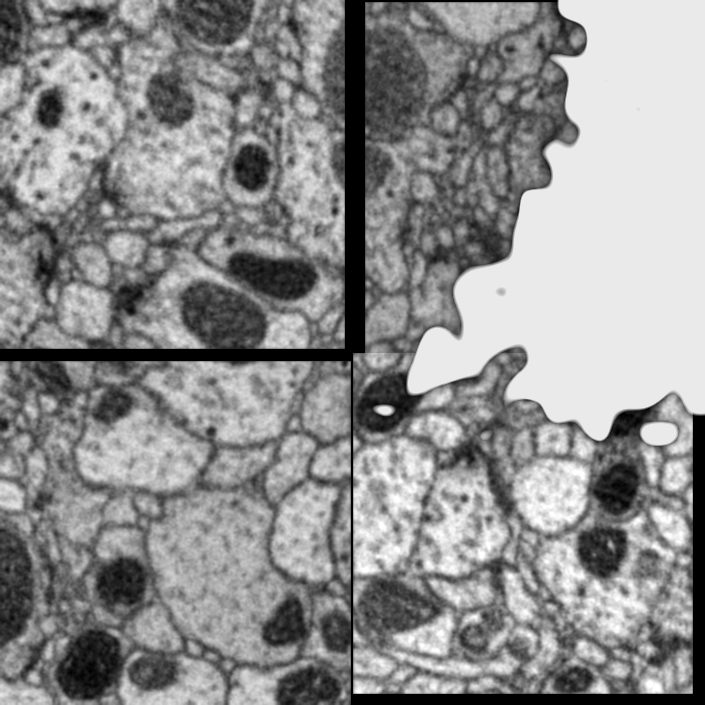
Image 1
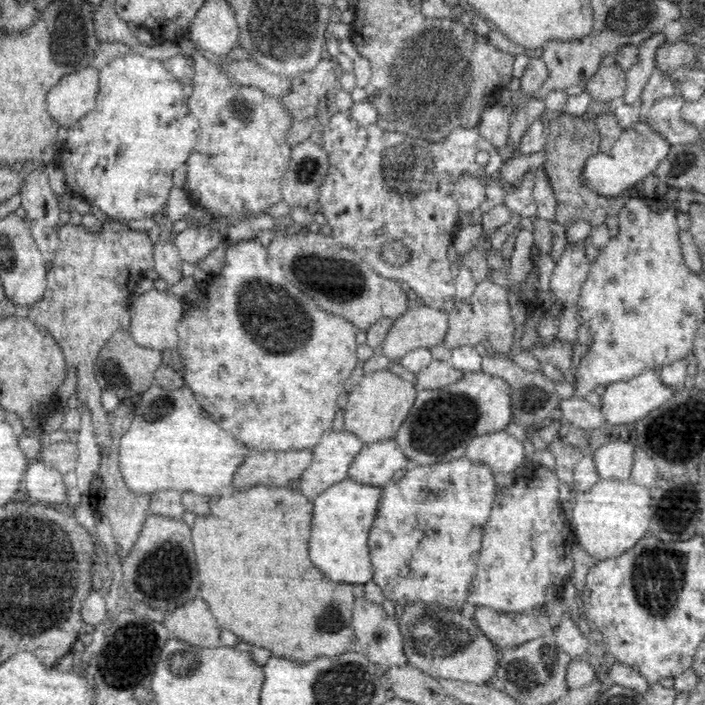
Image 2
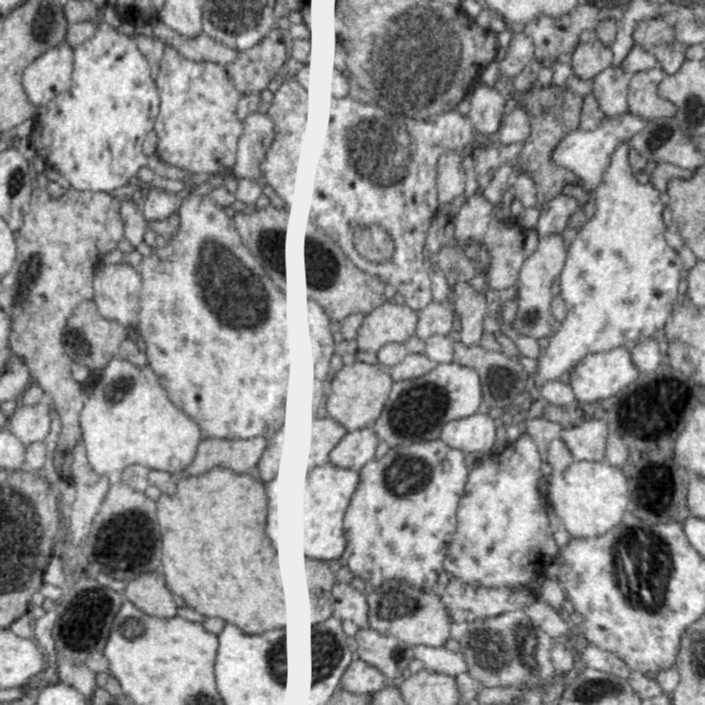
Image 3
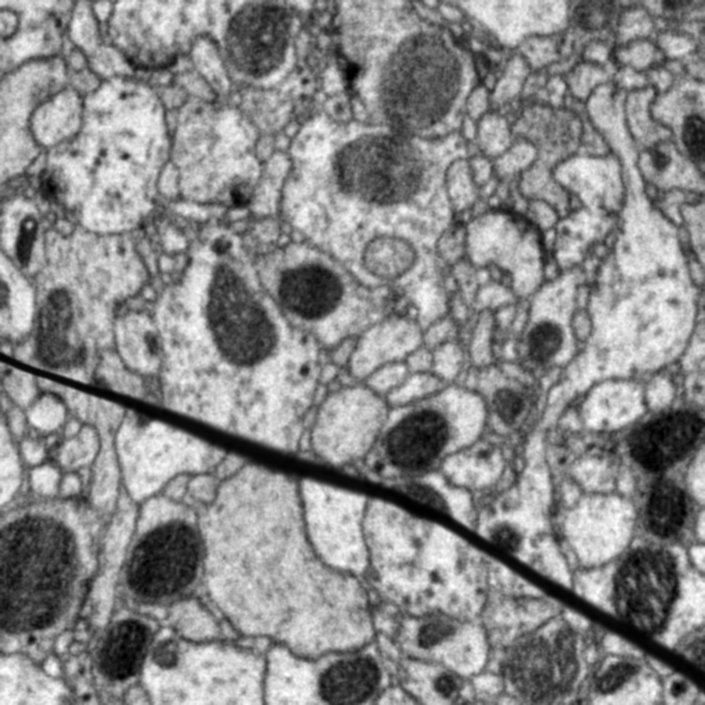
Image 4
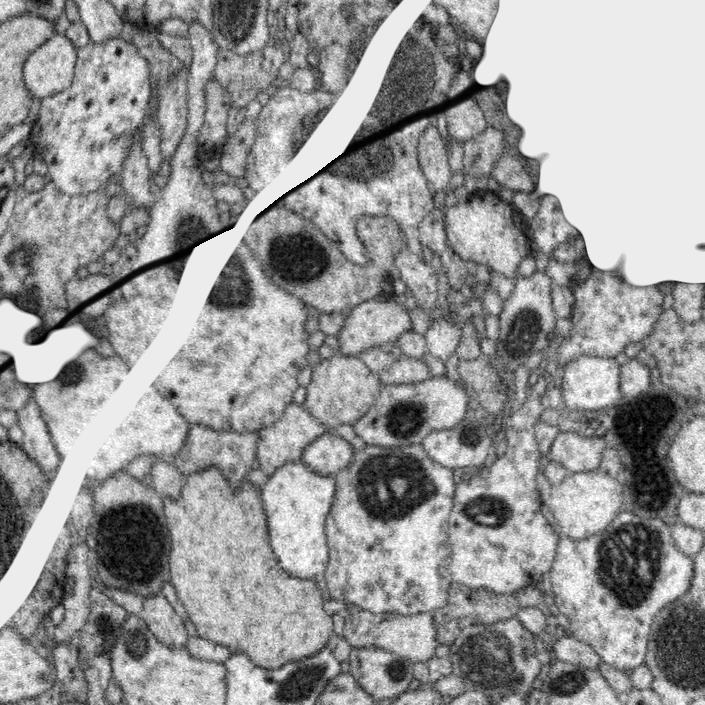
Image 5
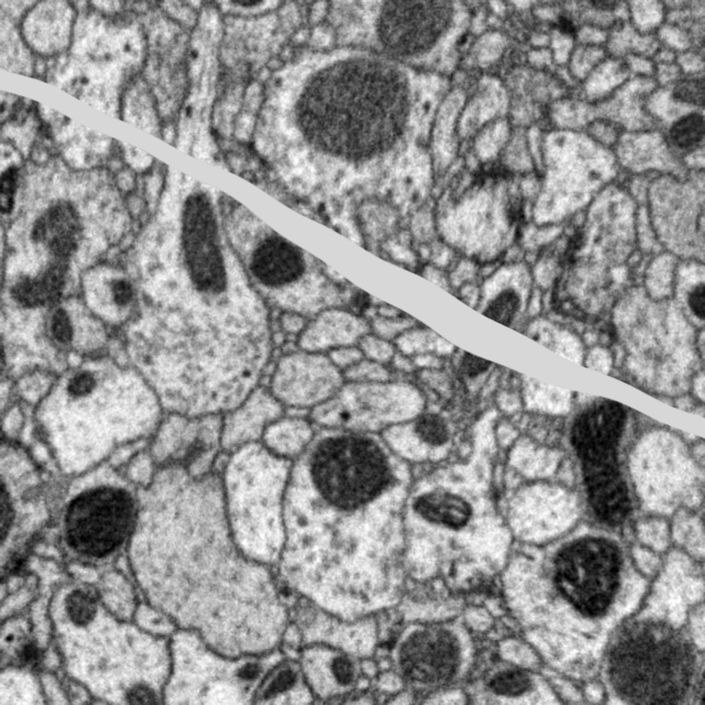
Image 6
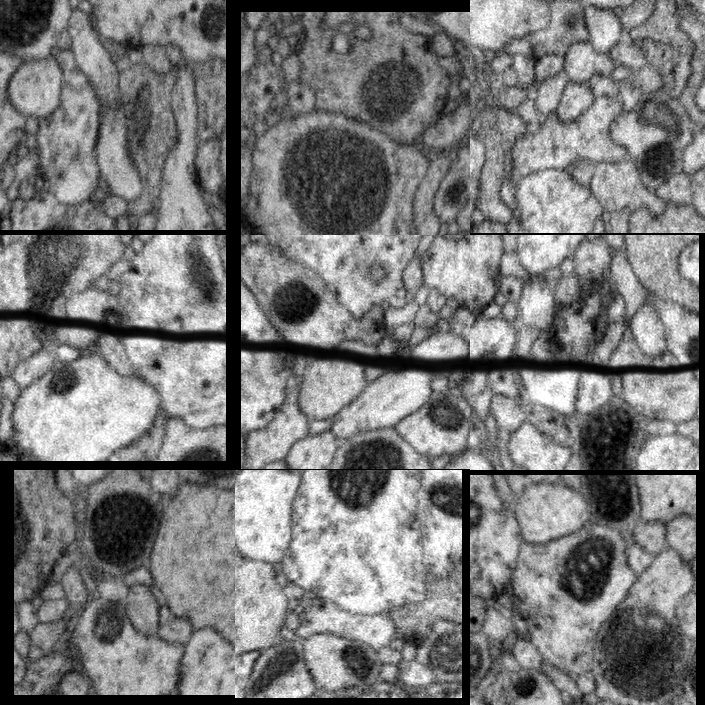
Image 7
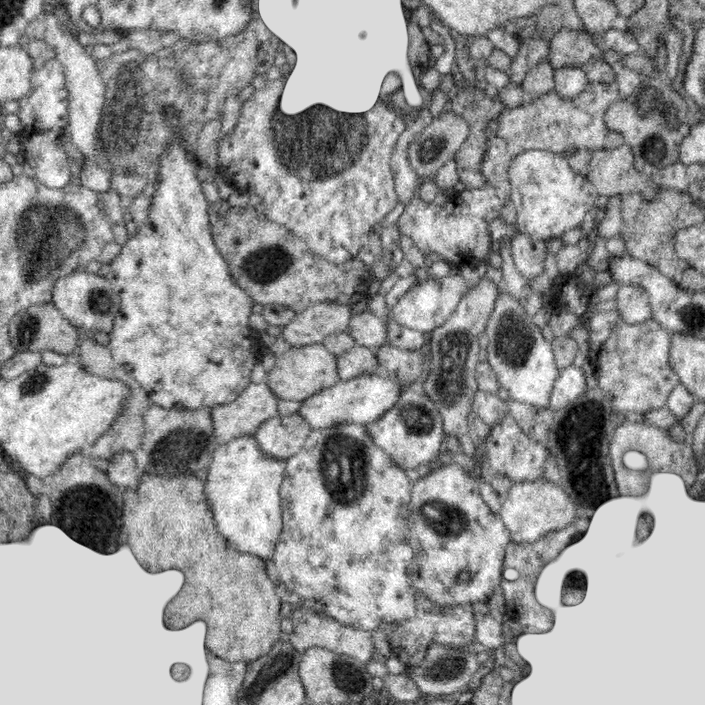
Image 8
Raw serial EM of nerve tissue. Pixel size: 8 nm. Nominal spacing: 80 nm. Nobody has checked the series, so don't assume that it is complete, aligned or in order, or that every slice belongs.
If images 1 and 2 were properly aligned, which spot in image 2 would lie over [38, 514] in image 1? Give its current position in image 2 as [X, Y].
[88, 509]

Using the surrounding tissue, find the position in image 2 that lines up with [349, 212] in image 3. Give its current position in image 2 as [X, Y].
[371, 226]

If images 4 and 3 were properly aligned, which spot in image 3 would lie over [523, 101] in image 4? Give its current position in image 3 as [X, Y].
[521, 79]

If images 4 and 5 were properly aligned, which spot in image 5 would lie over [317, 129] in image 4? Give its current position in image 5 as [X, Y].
[289, 102]

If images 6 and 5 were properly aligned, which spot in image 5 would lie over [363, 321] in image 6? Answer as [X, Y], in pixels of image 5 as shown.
[392, 311]

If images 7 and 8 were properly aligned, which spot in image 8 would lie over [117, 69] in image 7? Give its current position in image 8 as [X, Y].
[99, 55]

